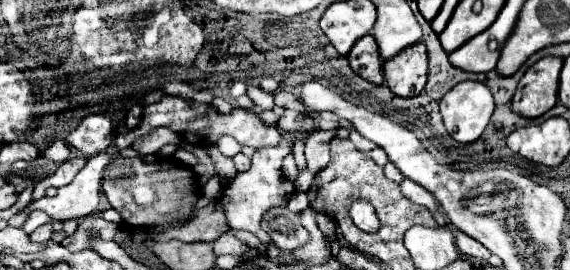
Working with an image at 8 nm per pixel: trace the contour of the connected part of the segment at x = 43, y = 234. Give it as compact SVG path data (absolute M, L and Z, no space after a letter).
M50 220L48 224L40 226L38 230L34 230L34 232L30 234L30 240L32 240L32 242L46 242L46 240L50 240L50 236L52 236L52 220Z

